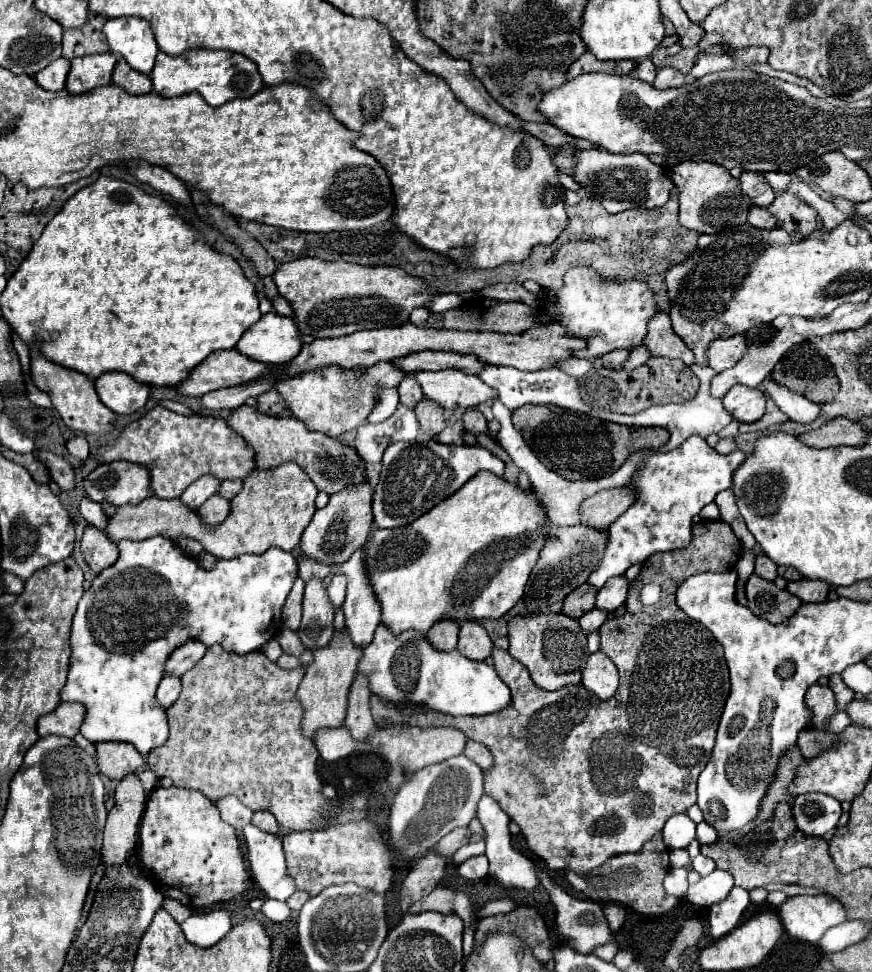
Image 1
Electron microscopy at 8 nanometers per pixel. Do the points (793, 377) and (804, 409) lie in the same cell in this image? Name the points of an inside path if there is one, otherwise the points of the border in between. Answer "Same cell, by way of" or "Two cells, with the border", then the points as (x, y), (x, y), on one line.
Two cells, with the border (770, 379), (775, 380), (775, 383), (778, 383), (780, 386), (786, 387), (788, 390), (807, 398), (810, 402), (821, 405)

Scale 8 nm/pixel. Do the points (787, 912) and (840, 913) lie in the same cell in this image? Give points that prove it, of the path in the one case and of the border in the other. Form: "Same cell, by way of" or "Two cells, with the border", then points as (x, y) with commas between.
Same cell, by way of (807, 926)

